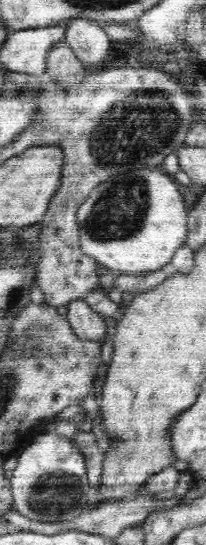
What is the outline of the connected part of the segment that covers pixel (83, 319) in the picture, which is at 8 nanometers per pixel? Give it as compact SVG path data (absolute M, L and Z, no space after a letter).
M83 299L72 300L66 308L65 317L75 335L82 340L103 341L109 326L102 315L96 313Z

